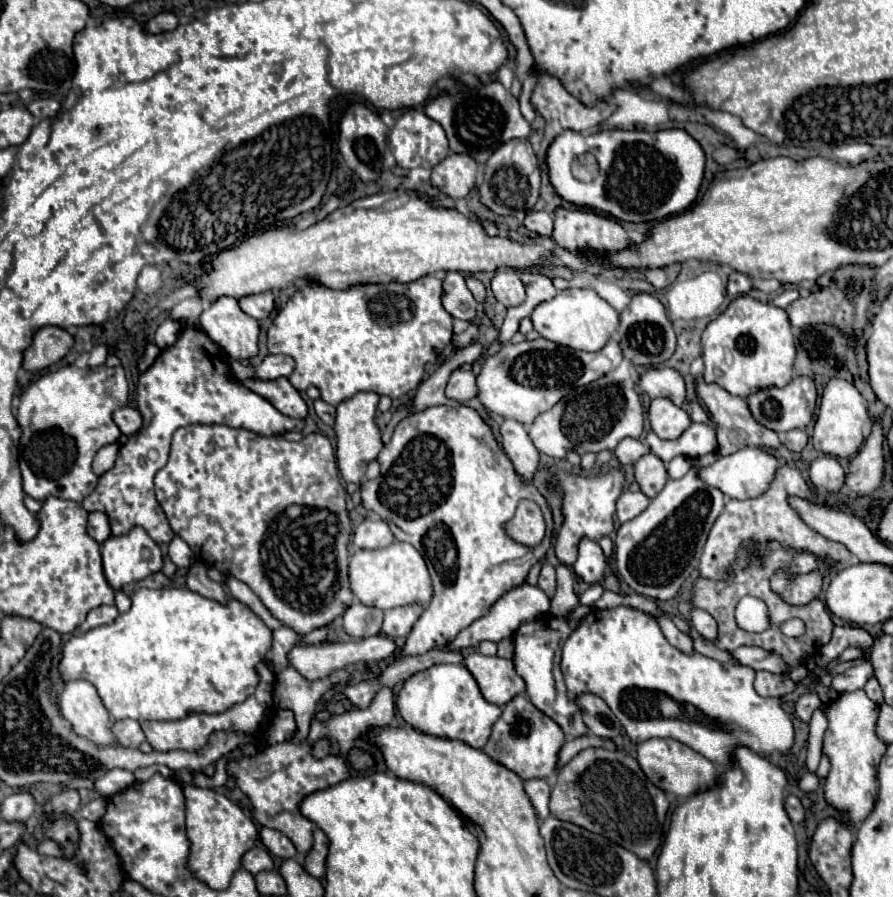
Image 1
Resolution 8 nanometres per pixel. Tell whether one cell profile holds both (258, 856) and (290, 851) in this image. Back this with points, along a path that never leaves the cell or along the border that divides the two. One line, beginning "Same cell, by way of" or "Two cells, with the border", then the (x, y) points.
Two cells, with the border (259, 843), (261, 845), (264, 845), (273, 857)

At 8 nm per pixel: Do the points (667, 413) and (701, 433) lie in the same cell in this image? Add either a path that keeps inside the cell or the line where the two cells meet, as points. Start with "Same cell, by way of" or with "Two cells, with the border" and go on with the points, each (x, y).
Two cells, with the border (648, 430), (654, 431), (664, 440), (676, 440), (676, 438), (682, 436), (693, 421)

